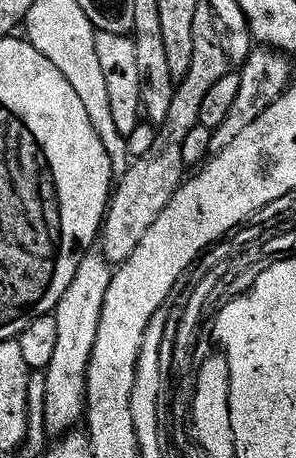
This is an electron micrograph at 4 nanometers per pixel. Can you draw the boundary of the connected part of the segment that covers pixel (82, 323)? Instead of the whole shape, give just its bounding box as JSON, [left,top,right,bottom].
[44,248,112,436]

